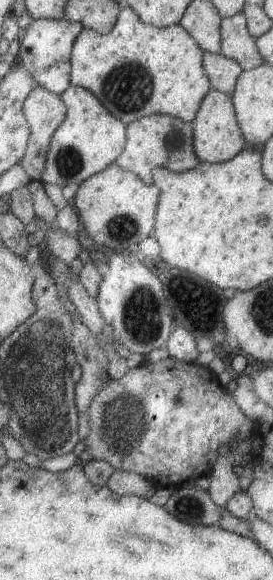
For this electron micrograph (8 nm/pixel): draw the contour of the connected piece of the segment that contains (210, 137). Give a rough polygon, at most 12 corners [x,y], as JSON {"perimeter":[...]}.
{"perimeter":[[210,89],[192,121],[200,162],[224,162],[245,146],[232,99]]}

